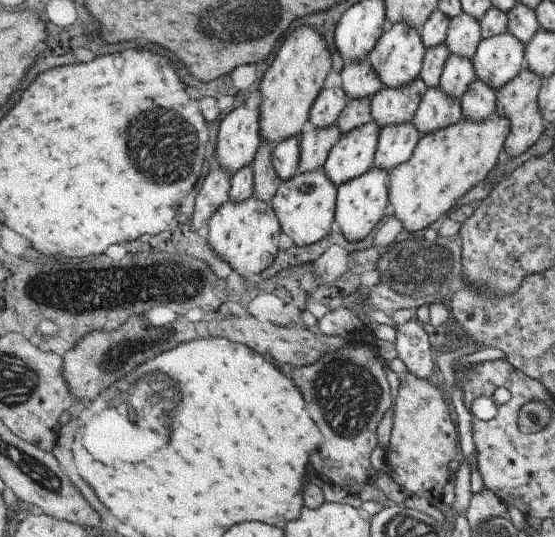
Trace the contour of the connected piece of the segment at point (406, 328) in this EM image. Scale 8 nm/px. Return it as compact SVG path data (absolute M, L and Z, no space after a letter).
M410 320L405 324L398 325L397 340L395 342L398 357L406 364L407 372L414 373L426 381L432 381L434 362L432 361L428 333L424 324L417 320Z

